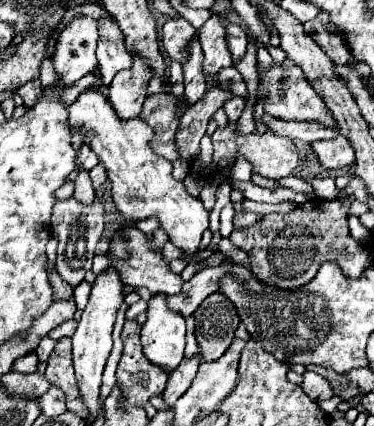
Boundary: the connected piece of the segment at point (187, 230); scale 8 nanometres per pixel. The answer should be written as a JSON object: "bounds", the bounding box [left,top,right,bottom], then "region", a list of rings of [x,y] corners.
{"bounds":[69,89,209,265],"region":[[[85,89],[79,95],[79,99],[69,107],[69,121],[73,127],[81,129],[83,137],[89,129],[95,131],[95,137],[91,139],[91,149],[97,153],[101,165],[107,169],[113,185],[111,197],[115,209],[127,219],[127,223],[137,223],[149,217],[157,219],[159,227],[167,233],[173,245],[185,253],[183,259],[189,265],[199,265],[201,261],[195,261],[195,255],[201,247],[203,231],[209,229],[209,211],[203,207],[201,199],[195,199],[187,193],[183,181],[173,179],[171,163],[153,153],[153,149],[149,147],[153,129],[141,119],[121,121],[111,103],[97,89]]]}

